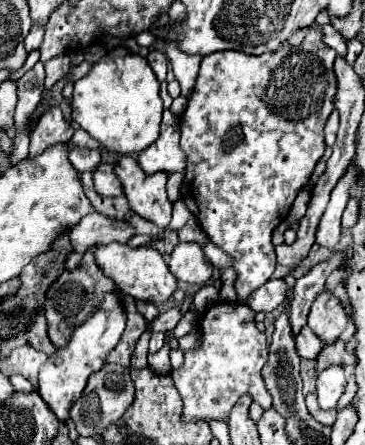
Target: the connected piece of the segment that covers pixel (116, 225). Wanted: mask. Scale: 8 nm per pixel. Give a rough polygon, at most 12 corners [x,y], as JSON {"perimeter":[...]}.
{"perimeter":[[84,216],[70,230],[76,254],[110,242],[124,244],[134,230],[126,222]]}

